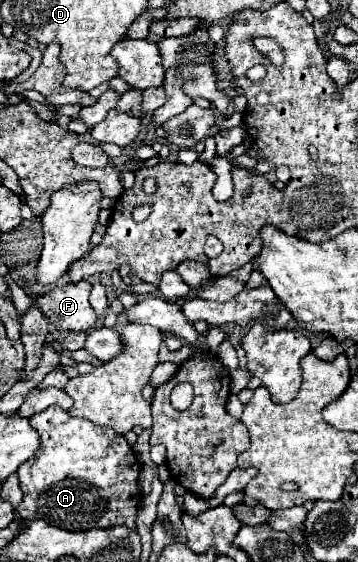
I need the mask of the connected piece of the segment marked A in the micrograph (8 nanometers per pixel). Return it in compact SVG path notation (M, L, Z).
M51 406L30 419L41 438L39 450L17 468L23 500L17 506L21 518L45 520L63 530L89 530L127 526L135 530L141 492L137 486L141 464L125 436L111 428L73 418Z

